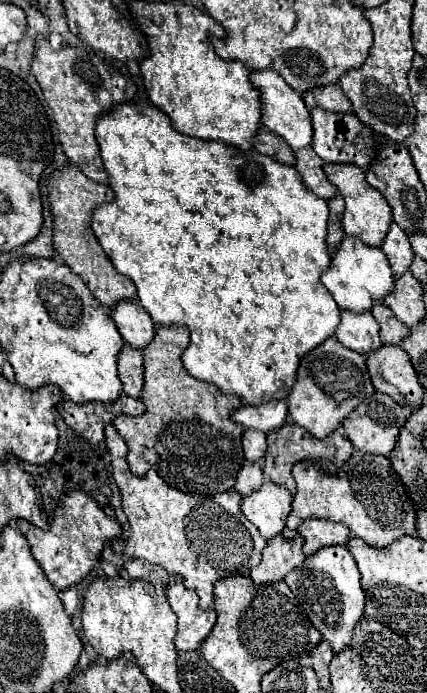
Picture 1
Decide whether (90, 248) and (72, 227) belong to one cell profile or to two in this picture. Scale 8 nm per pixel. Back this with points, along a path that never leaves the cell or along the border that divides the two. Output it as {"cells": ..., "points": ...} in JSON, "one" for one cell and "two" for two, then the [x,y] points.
{"cells":"one","points":[[86,234]]}

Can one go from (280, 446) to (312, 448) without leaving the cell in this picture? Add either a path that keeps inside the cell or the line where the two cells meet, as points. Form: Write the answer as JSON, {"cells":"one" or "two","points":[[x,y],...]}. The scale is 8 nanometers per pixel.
{"cells":"one","points":[[307,452]]}

